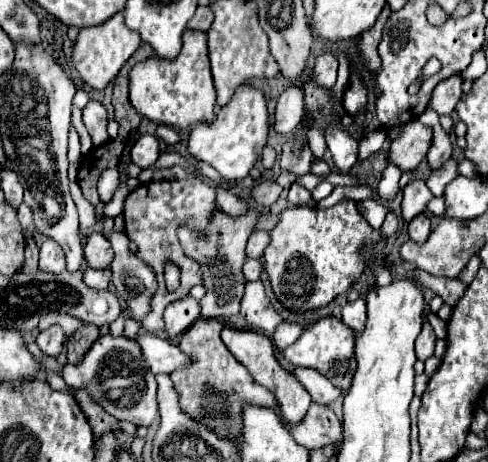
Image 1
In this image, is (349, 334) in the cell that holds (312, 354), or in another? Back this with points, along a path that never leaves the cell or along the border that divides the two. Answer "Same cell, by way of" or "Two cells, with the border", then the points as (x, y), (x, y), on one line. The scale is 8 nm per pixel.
Same cell, by way of (316, 349)

